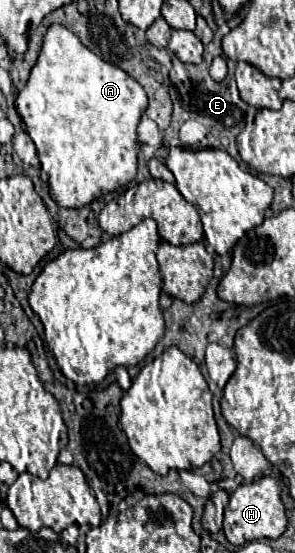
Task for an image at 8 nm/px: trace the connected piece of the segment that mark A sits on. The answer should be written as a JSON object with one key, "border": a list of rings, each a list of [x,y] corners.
{"border":[[[60,24],[48,28],[30,78],[16,96],[16,112],[36,144],[42,170],[48,174],[50,196],[60,208],[84,208],[98,196],[126,186],[136,178],[140,150],[136,126],[146,106],[146,92],[132,76],[98,58],[68,28]]]}

